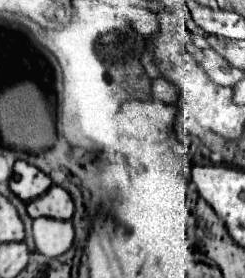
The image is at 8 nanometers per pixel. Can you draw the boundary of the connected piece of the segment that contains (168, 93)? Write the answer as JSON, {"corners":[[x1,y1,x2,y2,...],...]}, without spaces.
{"corners":[[159,77,159,79,153,81,153,97,159,99,159,101,175,105,179,101,179,89,171,81]]}

